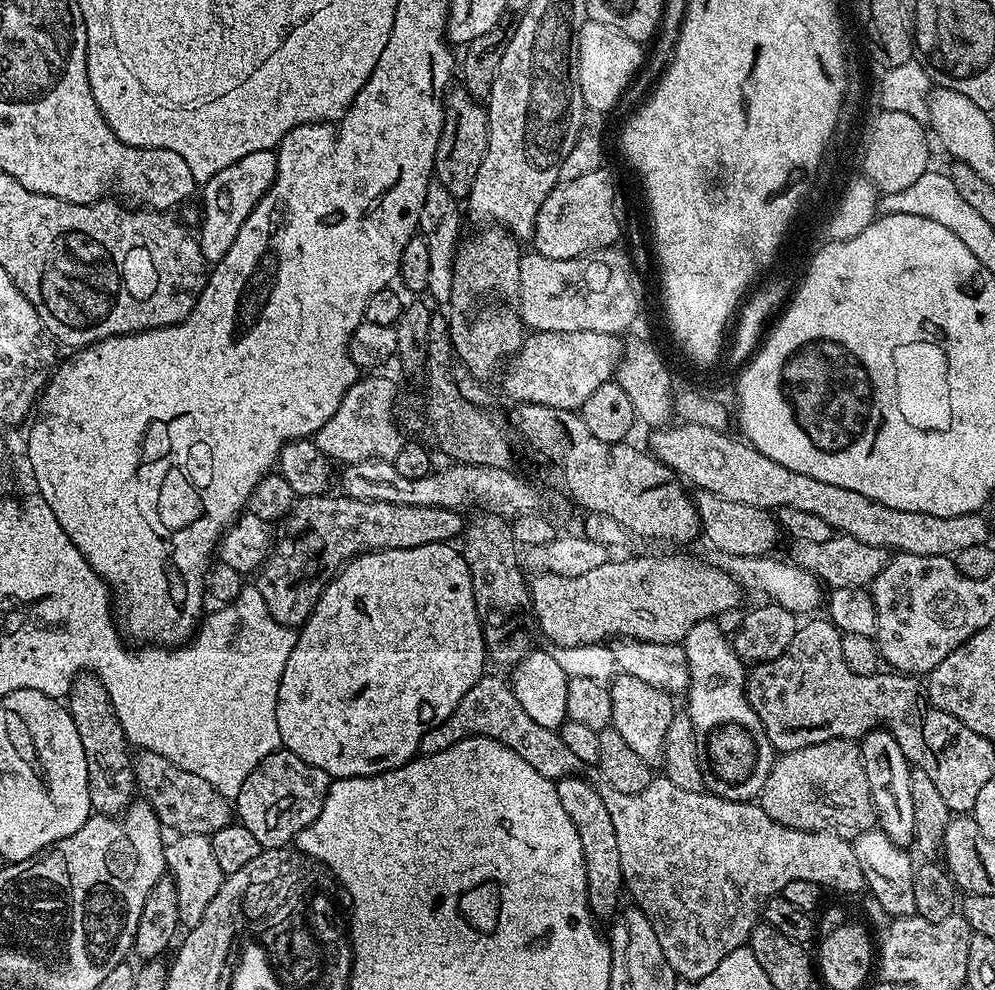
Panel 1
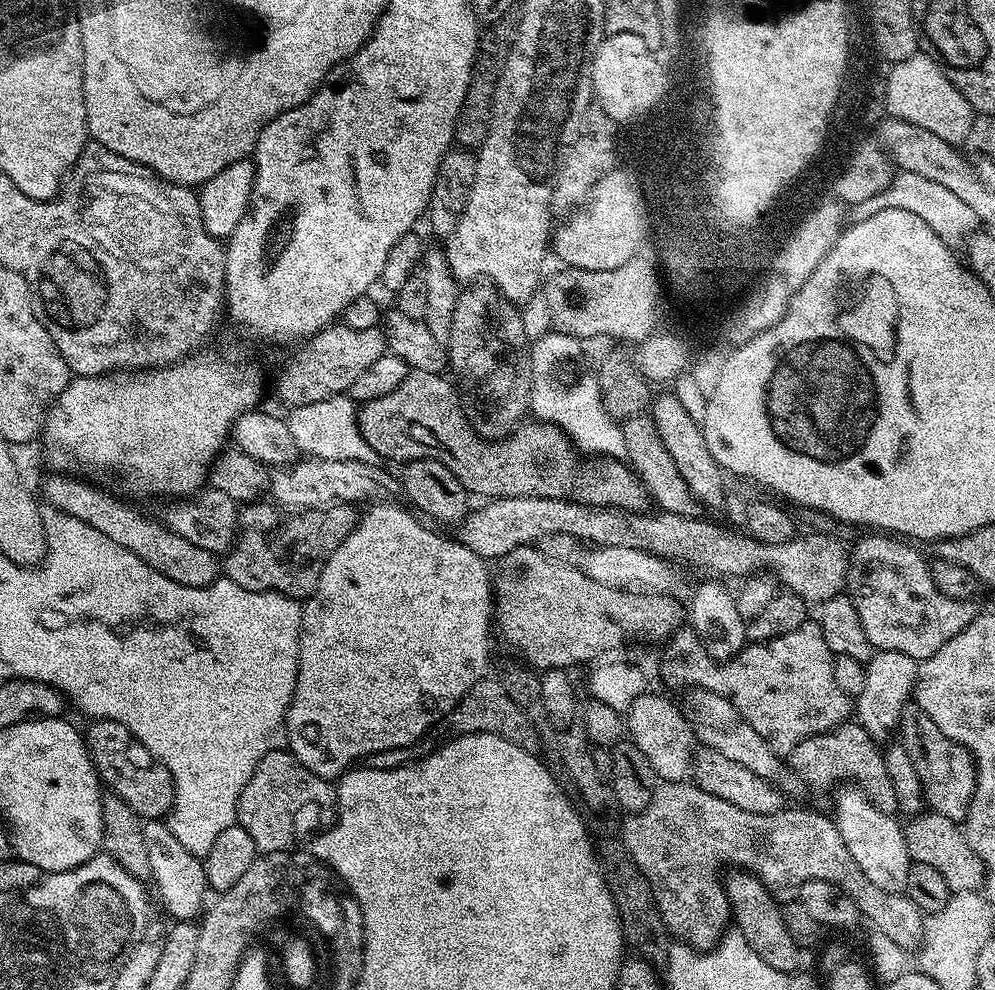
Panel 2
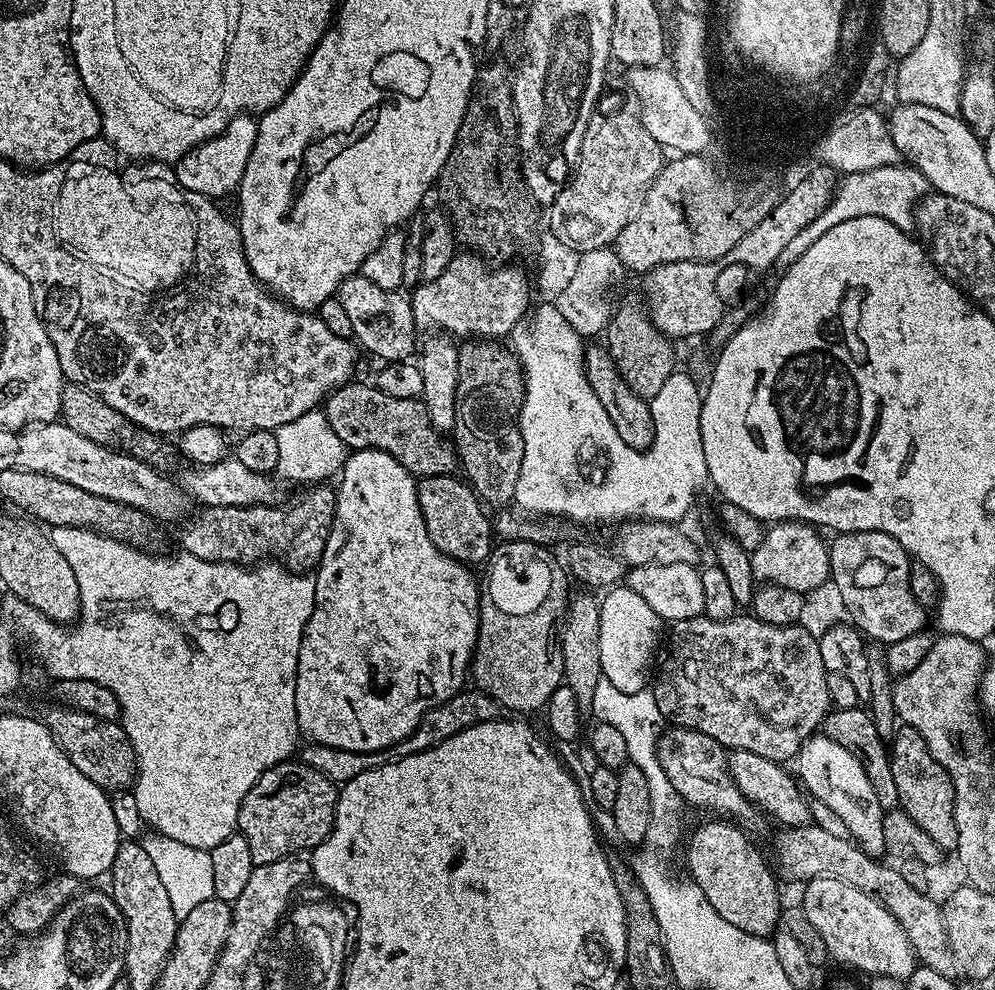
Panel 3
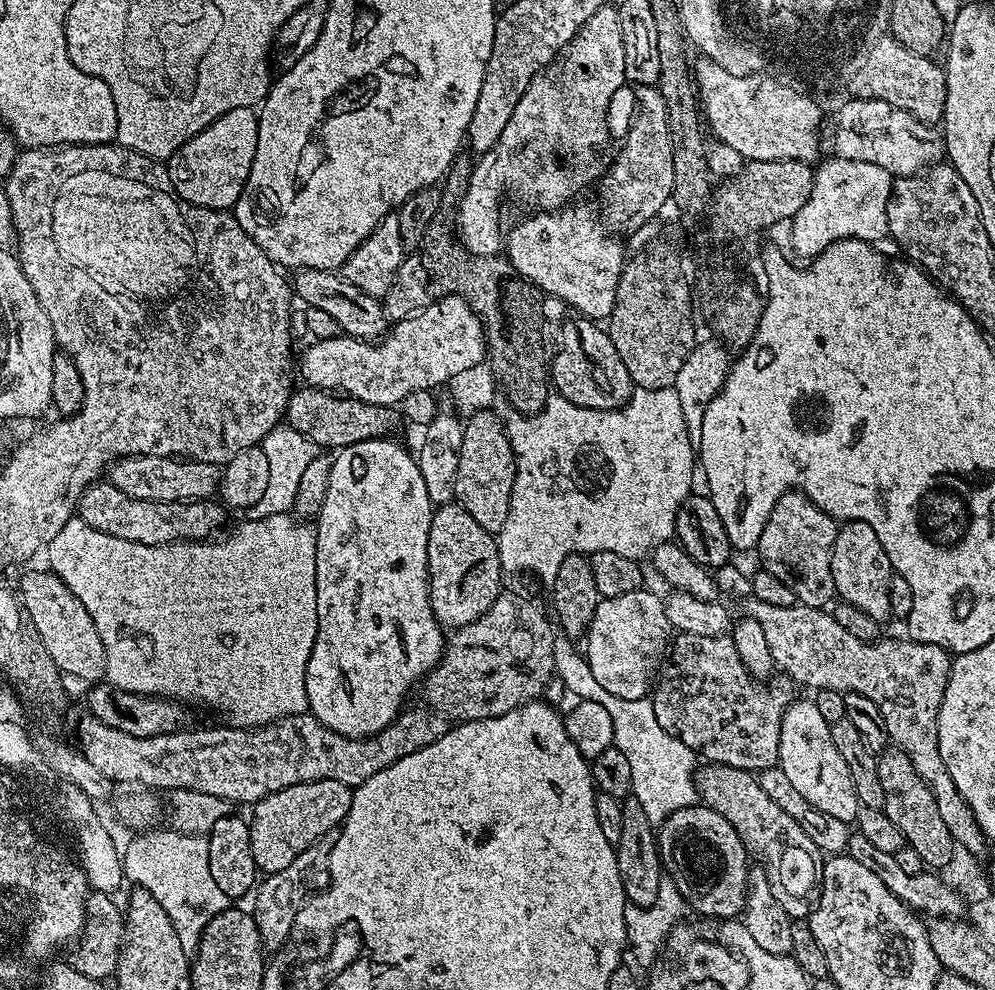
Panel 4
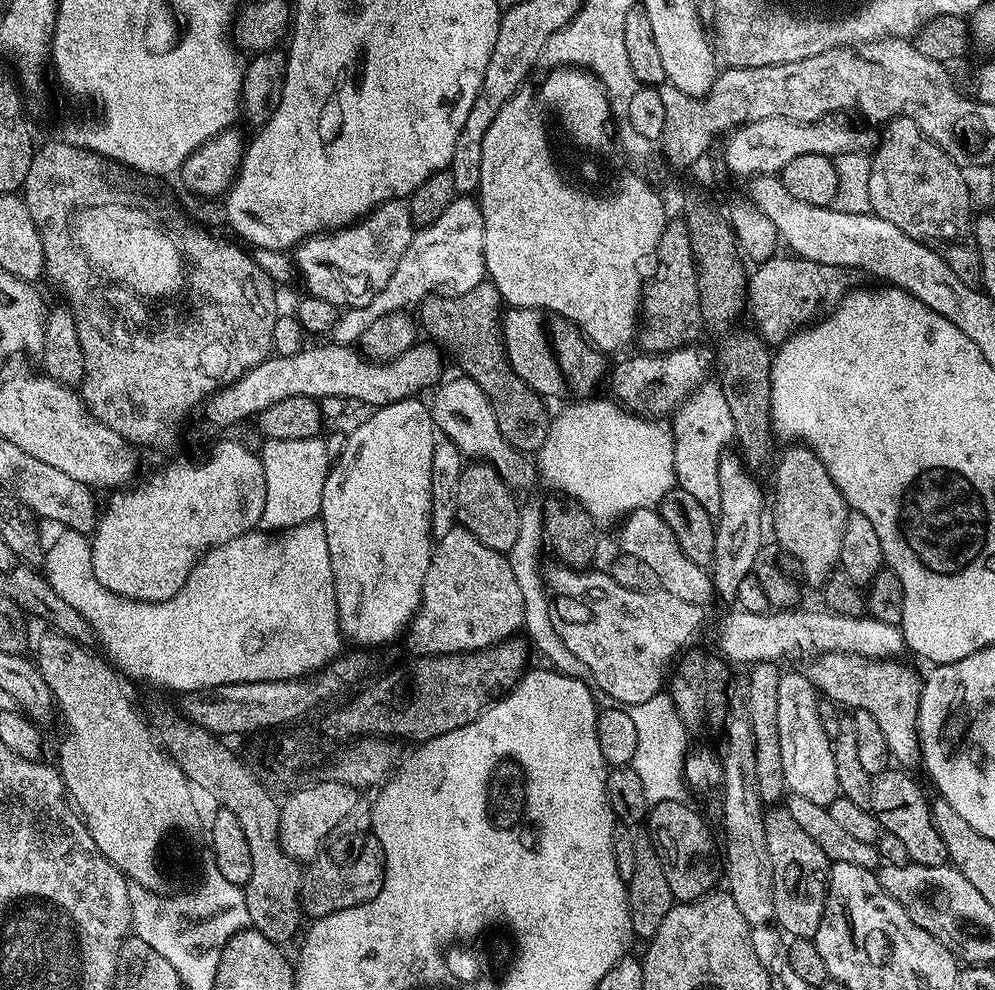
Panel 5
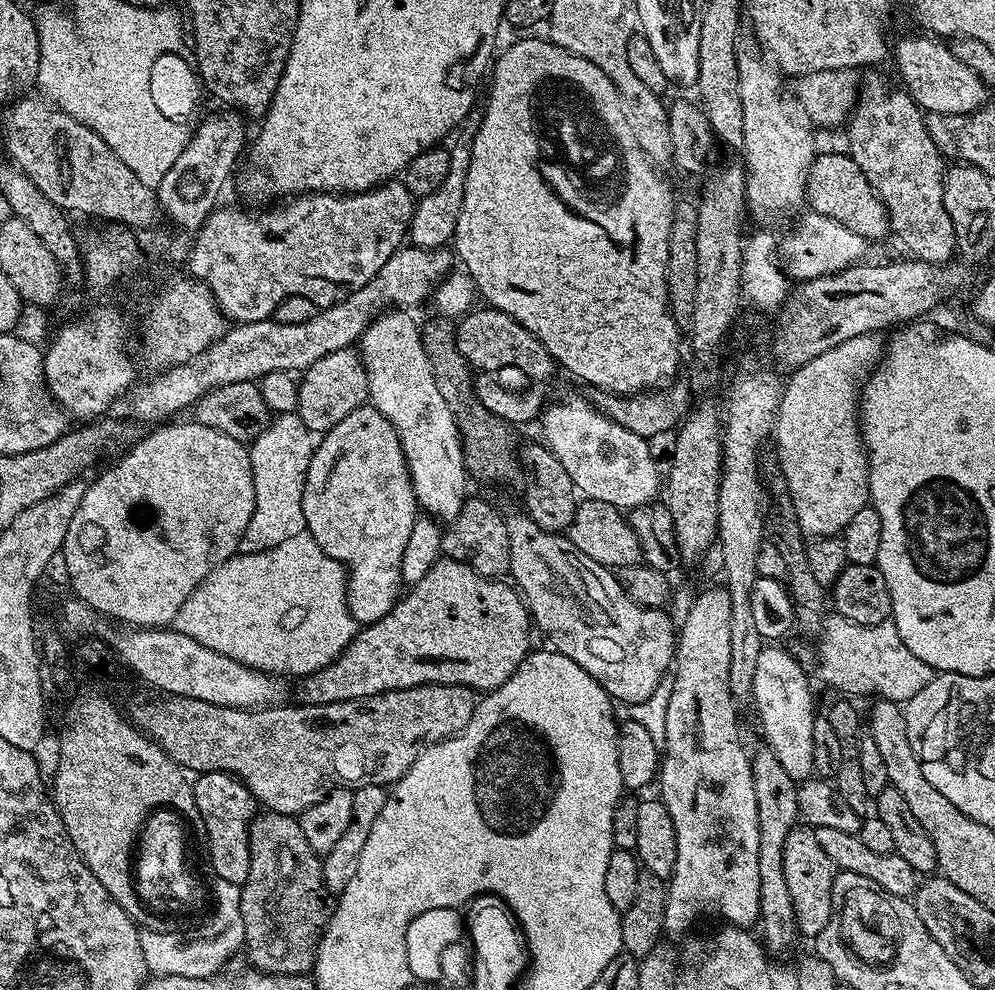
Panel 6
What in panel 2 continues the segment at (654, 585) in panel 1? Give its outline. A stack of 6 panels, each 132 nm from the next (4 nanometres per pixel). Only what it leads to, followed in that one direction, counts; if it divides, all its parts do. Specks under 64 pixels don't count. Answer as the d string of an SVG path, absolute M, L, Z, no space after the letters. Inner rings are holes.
M525 546L510 550L504 556L500 557L494 568L494 624L500 627L500 632L504 635L504 640L517 652L519 659L525 665L531 666L536 670L547 670L550 668L571 669L571 664L580 664L583 660L597 659L596 652L608 652L611 648L616 648L619 644L624 644L627 640L660 640L667 641L668 637L681 627L682 624L682 608L676 605L676 600L672 594L663 592L627 592L625 588L616 588L608 586L602 582L598 582L594 578L590 578L579 567L570 564L559 564L554 562L546 554L540 552L539 547Z

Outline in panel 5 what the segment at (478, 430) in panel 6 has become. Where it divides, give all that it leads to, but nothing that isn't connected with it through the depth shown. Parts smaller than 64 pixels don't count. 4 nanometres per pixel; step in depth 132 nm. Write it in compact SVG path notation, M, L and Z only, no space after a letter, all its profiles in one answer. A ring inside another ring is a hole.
M485 282L474 286L474 290L465 296L433 296L419 305L419 312L421 326L428 331L430 339L437 340L432 342L445 353L448 351L461 368L459 371L476 382L488 396L502 438L520 453L539 453L547 436L550 416L544 413L545 401L540 393L528 387L504 355L502 332L498 327L502 316L502 301L495 286Z

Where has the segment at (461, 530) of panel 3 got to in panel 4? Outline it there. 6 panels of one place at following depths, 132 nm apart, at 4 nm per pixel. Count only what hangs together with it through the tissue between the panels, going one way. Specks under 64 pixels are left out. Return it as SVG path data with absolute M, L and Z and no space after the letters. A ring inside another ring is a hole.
M442 504L433 511L426 554L432 612L445 629L455 630L482 618L500 596L502 569L497 537L482 530L460 504Z

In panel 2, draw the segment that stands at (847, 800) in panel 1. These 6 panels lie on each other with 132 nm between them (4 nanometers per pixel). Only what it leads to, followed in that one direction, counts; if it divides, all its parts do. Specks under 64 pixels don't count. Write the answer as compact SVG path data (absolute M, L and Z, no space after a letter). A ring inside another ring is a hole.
M845 722L828 732L807 736L787 753L786 763L789 768L796 771L809 793L831 793L841 782L851 782L864 791L866 798L874 806L878 806L878 810L882 810L887 816L897 815L894 786L890 783L890 774L886 774L886 762L881 745L872 740L870 734L866 734L861 724Z

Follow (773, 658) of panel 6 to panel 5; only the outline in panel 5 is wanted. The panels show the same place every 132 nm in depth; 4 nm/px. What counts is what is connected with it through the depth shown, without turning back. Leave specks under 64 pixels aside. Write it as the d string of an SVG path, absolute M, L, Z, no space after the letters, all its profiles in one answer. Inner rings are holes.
M785 671L778 682L778 738L782 738L782 774L787 791L794 796L807 798L818 806L828 808L840 796L838 786L838 769L834 767L834 754L832 753L833 737L822 730L816 701L818 691L808 680L807 675L800 672Z

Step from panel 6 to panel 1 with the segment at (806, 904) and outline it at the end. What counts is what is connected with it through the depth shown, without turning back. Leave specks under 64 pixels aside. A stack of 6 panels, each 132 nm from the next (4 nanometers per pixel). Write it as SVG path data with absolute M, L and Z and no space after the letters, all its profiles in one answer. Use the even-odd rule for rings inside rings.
M623 674L611 681L612 723L611 727L622 734L622 738L636 753L646 766L659 769L664 763L664 747L666 746L666 730L670 730L670 722L674 715L673 697L660 688L650 686L650 682L642 682L642 678L634 678Z

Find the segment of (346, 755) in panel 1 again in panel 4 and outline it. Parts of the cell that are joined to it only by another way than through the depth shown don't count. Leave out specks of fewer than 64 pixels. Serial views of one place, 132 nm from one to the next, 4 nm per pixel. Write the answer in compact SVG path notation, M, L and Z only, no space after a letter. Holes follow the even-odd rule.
M381 438L379 440L367 440L366 442L358 442L352 444L348 448L341 448L335 453L332 469L330 470L330 486L326 486L326 502L322 502L322 510L320 515L315 517L314 527L316 529L316 593L318 594L318 634L314 638L314 650L310 650L310 662L306 666L306 698L308 699L308 711L314 718L318 718L318 722L322 722L322 726L326 726L330 730L334 730L343 736L350 738L364 739L366 736L378 734L386 726L390 726L390 722L394 722L396 717L400 715L405 707L404 699L408 696L408 691L412 687L419 685L424 677L428 675L429 670L440 661L440 655L444 653L444 645L446 643L446 632L441 624L436 620L436 616L432 612L432 603L430 602L430 594L428 593L428 555L426 554L426 546L430 538L430 522L432 521L432 513L434 505L427 493L426 484L423 482L422 471L417 464L417 457L412 452L408 453L402 445L396 441L396 438Z

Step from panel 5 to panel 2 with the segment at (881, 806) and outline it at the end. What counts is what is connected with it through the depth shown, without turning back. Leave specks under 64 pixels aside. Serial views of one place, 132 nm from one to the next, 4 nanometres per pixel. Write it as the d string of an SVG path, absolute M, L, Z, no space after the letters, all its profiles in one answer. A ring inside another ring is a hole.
M909 702L904 706L904 713L900 715L900 726L898 729L899 743L904 745L906 754L910 754L910 762L914 762L914 770L918 772L918 778L924 791L924 803L931 811L944 815L946 818L960 822L968 815L968 807L972 801L972 795L976 789L976 762L972 755L958 742L946 738L934 722L922 711L914 702Z

